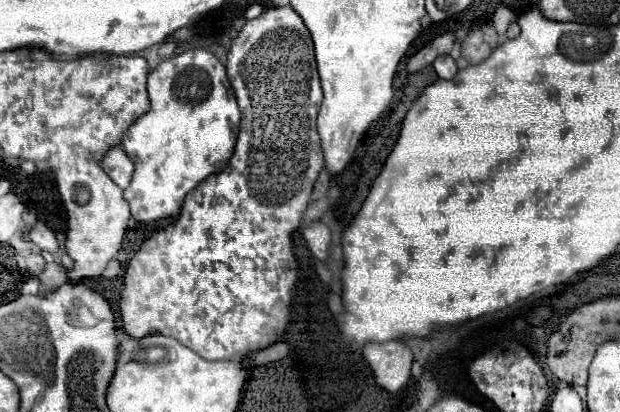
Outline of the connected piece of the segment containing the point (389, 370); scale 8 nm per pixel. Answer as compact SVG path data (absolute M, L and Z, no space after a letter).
M403 341L371 343L371 345L365 345L361 351L367 363L371 365L371 369L375 371L377 385L395 393L407 383L413 355Z

